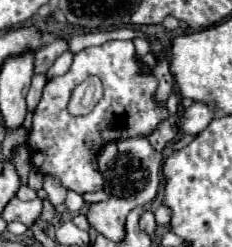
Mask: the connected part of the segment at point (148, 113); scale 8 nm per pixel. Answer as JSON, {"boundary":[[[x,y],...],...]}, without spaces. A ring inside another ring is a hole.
{"boundary":[[[111,40],[101,46],[91,46],[75,54],[75,60],[67,74],[47,80],[43,88],[43,98],[35,108],[33,126],[27,138],[31,152],[31,164],[37,172],[53,176],[61,182],[63,188],[75,190],[79,194],[97,192],[103,188],[105,178],[95,170],[93,162],[101,148],[113,140],[125,138],[145,138],[149,136],[163,120],[169,118],[165,104],[157,104],[155,90],[159,82],[153,74],[145,74],[141,60],[137,58],[135,46],[131,40]],[[89,76],[99,76],[103,82],[103,98],[97,102],[91,114],[71,116],[67,110],[71,92]]]}

